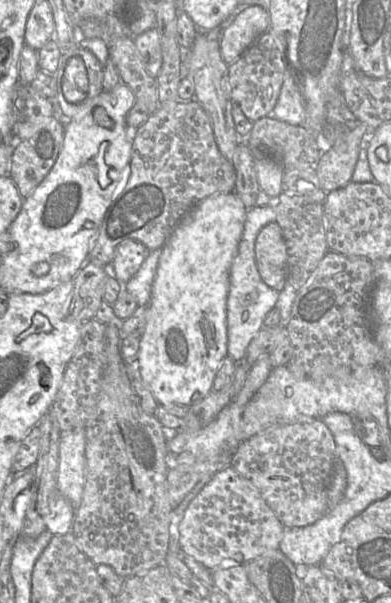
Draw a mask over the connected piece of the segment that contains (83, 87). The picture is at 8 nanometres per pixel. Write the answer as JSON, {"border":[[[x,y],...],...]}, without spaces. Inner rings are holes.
{"border":[[[72,56],[65,64],[62,76],[62,91],[70,103],[79,104],[88,95],[89,82],[84,61],[79,56]]]}

